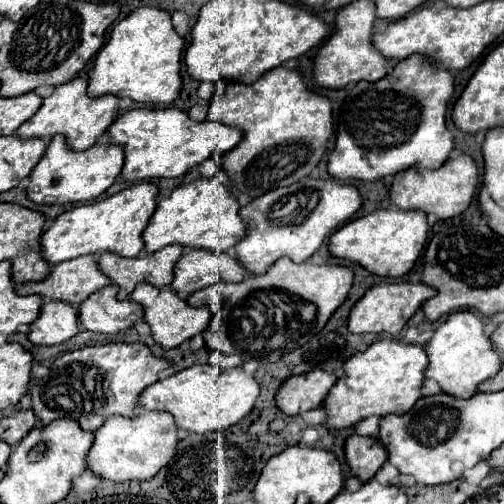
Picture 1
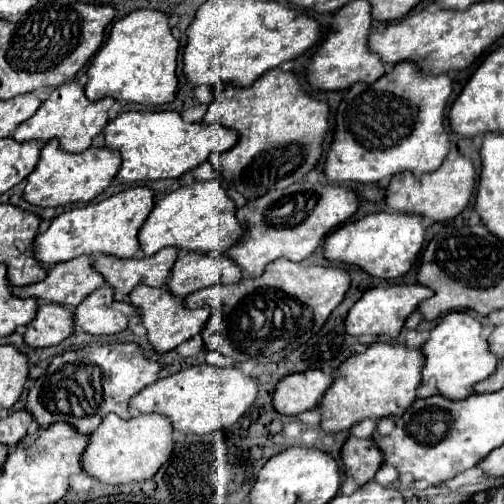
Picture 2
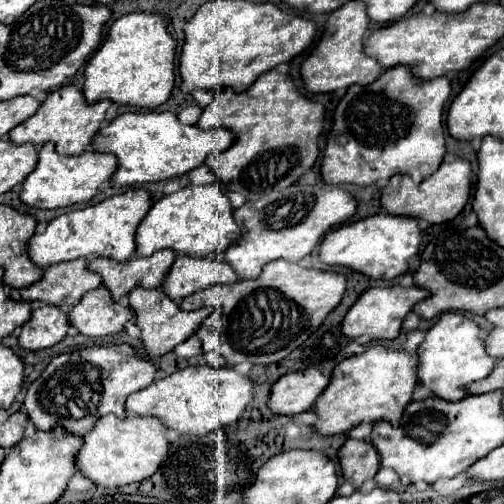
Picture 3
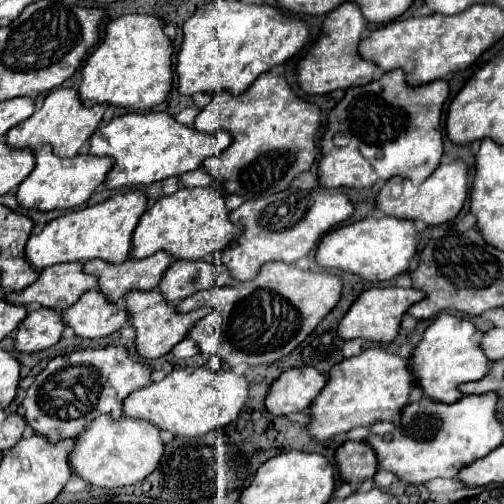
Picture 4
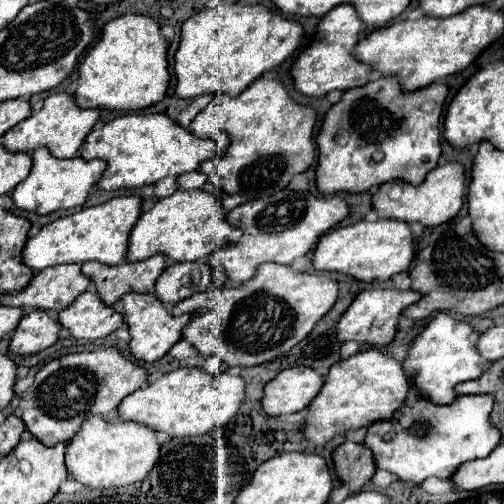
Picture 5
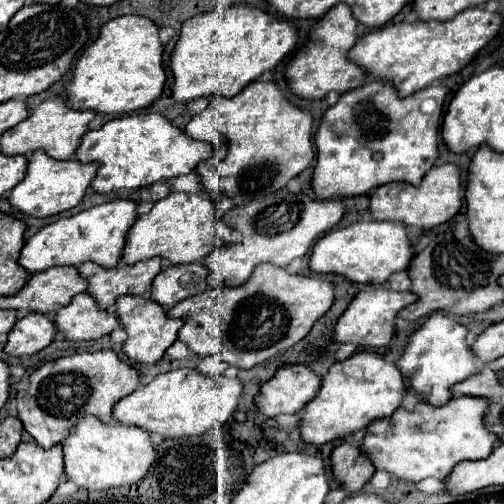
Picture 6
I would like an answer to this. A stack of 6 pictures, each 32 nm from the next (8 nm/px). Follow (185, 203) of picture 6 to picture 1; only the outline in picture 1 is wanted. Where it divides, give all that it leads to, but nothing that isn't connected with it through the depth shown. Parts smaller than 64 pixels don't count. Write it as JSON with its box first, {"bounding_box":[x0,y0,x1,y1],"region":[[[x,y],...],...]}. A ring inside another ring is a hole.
{"bounding_box":[144,178,246,252],"region":[[[196,178],[158,202],[158,208],[144,230],[144,250],[156,252],[170,244],[182,244],[190,248],[230,252],[246,236],[246,232],[246,224],[240,218],[240,202],[232,190],[220,184],[216,178]]]}

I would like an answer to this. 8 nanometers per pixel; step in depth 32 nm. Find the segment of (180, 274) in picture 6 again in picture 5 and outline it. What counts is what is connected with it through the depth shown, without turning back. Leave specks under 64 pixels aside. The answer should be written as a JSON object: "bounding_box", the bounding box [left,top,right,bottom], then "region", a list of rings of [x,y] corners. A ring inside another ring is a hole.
{"bounding_box":[156,262,214,306],"region":[[[172,262],[158,278],[156,294],[164,304],[174,306],[180,300],[204,292],[214,284],[214,270],[208,262]]]}

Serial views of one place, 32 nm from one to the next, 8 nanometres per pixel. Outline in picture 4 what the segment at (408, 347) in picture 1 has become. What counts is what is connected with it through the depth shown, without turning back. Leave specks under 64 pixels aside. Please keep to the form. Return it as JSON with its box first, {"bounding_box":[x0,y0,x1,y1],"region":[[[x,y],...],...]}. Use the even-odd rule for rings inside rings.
{"bounding_box":[308,346,416,440],"region":[[[380,346],[366,348],[362,354],[346,358],[330,370],[328,384],[308,410],[312,414],[308,430],[316,440],[328,440],[336,434],[348,432],[358,426],[370,426],[378,420],[396,422],[400,420],[402,408],[408,404],[414,382],[416,380],[412,374],[410,358],[386,352]]]}

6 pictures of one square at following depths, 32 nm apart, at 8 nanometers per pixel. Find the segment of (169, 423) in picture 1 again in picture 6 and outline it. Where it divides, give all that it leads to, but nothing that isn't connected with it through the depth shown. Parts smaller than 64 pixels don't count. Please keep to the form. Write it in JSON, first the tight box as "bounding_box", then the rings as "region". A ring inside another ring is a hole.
{"bounding_box":[64,416,156,490],"region":[[[86,416],[74,428],[64,446],[64,470],[66,478],[88,490],[106,490],[114,486],[126,486],[142,480],[156,460],[156,444],[150,440],[150,432],[140,426],[104,424],[96,416]]]}

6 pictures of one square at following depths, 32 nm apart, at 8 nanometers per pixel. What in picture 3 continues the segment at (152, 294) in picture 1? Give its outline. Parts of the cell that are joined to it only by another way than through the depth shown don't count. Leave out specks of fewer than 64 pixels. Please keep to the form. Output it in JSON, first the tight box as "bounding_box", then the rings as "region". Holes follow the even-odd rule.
{"bounding_box":[128,286,210,356],"region":[[[136,286],[128,294],[128,304],[136,312],[136,320],[138,320],[136,324],[142,328],[142,342],[148,348],[150,356],[162,356],[162,354],[174,350],[178,344],[182,344],[192,334],[196,334],[196,330],[200,328],[200,322],[204,322],[204,318],[210,314],[210,308],[200,308],[200,310],[184,312],[180,308],[180,304],[176,304],[162,288],[142,288],[142,286]]]}

